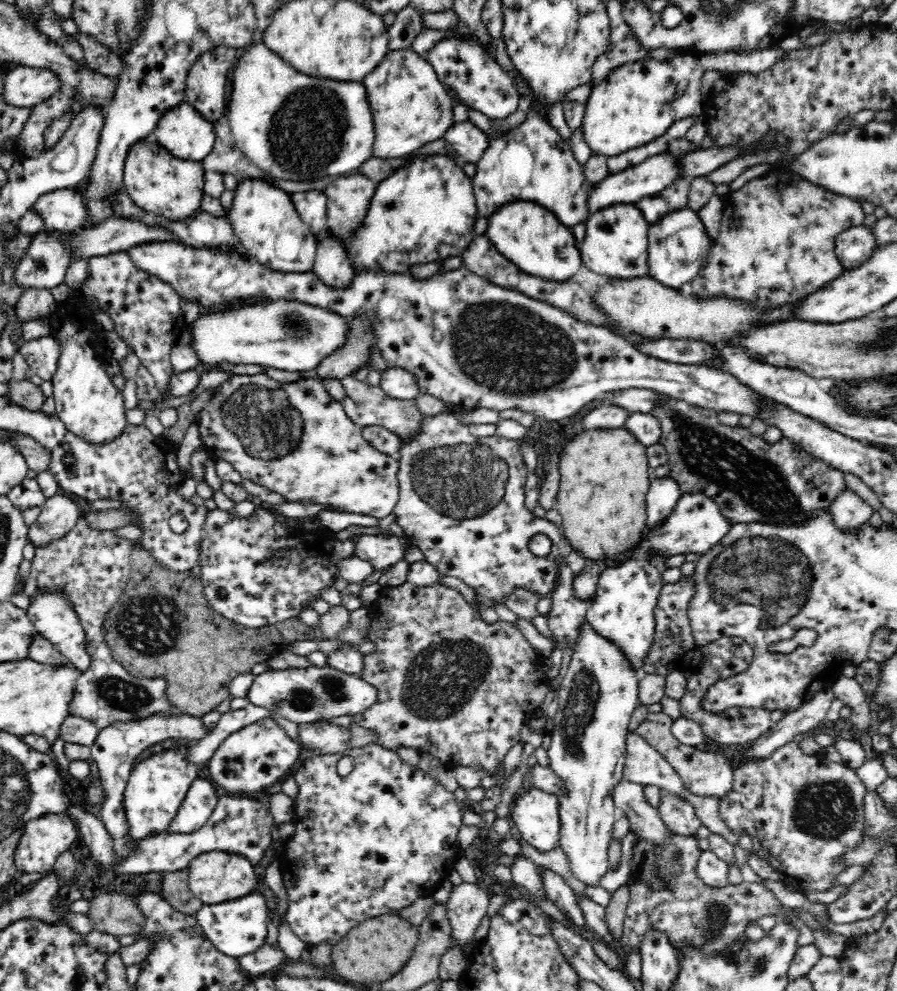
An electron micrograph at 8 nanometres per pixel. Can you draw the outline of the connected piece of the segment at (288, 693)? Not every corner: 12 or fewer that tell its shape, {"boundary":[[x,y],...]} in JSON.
{"boundary":[[332,666],[267,670],[247,699],[298,725],[368,710],[378,689]]}

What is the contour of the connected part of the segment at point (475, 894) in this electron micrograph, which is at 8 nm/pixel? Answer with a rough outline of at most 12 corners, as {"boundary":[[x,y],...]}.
{"boundary":[[454,886],[447,901],[453,942],[466,948],[486,916],[491,893]]}

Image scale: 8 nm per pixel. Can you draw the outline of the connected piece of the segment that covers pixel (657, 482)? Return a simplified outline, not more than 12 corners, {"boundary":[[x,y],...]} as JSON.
{"boundary":[[652,478],[646,529],[660,526],[682,495],[676,479]]}

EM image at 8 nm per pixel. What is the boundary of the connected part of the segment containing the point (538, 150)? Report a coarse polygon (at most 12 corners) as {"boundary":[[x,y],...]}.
{"boundary":[[535,106],[476,162],[478,214],[528,201],[586,223],[591,185]]}

